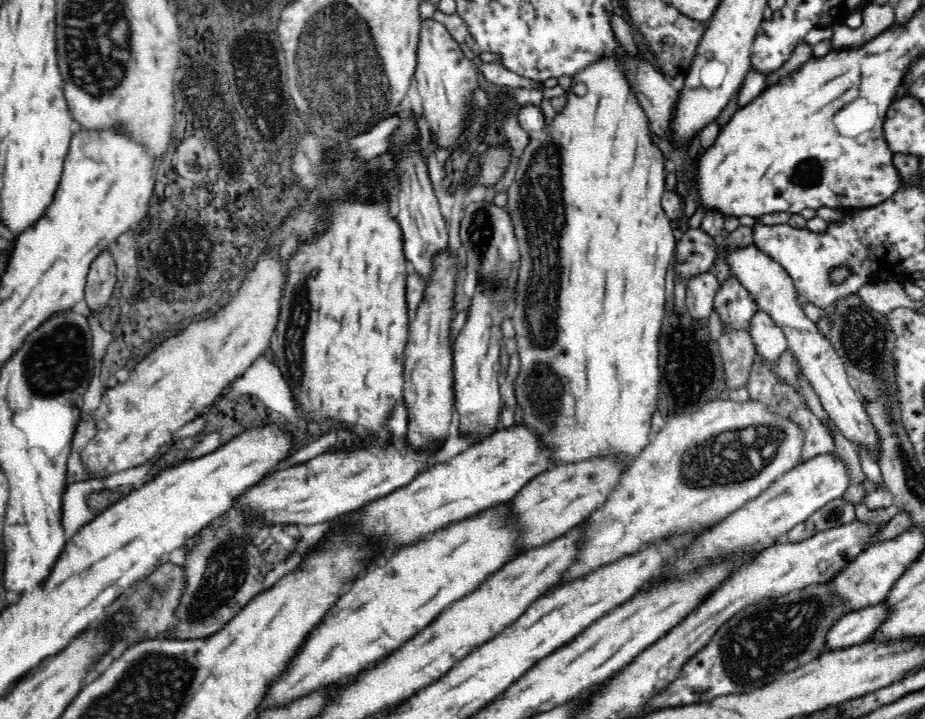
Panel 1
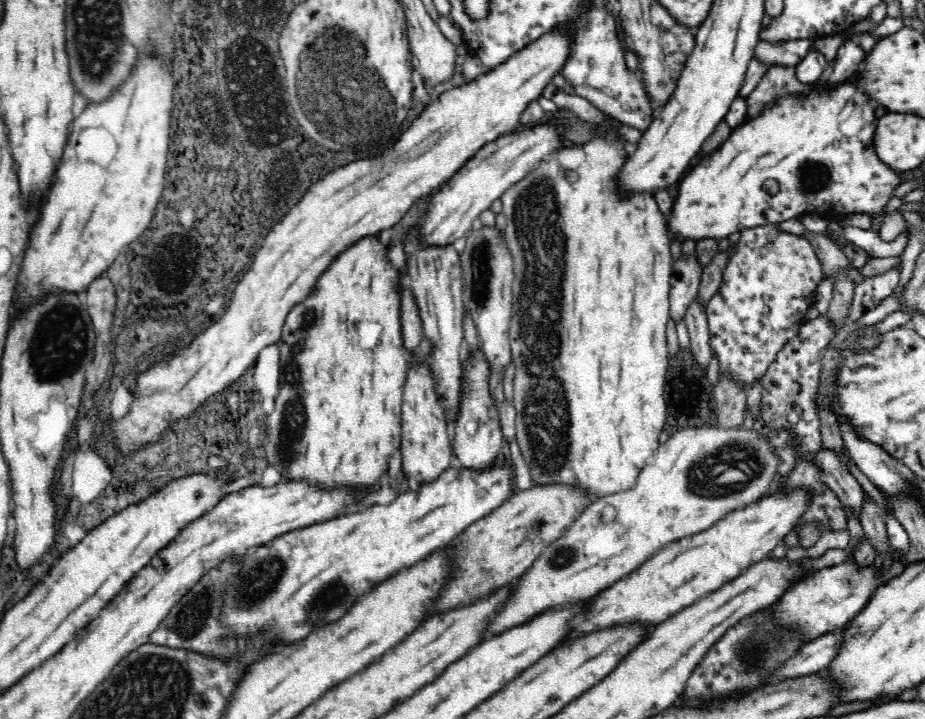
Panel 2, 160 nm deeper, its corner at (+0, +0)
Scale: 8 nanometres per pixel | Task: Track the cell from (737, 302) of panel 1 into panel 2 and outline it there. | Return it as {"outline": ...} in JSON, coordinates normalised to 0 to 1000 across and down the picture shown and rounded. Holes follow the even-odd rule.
{"outline":[[[842,310],[817,314],[800,324],[800,334],[789,346],[788,364],[781,378],[778,402],[764,423],[762,435],[768,460],[768,484],[778,509],[776,526],[794,527],[806,547],[817,531],[823,531],[830,512],[839,502],[841,490],[872,448],[872,430],[880,424],[882,401],[890,387],[878,339],[869,330],[843,320]]]}

